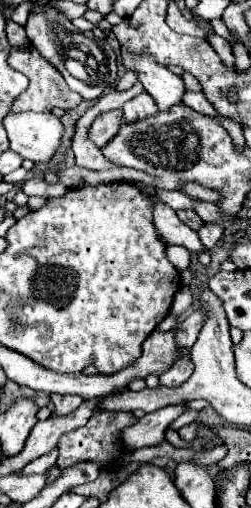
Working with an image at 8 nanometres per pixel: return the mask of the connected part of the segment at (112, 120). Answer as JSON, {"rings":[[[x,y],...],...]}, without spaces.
{"rings":[[[121,108],[99,114],[99,116],[95,118],[91,130],[89,130],[91,140],[93,140],[99,148],[103,148],[103,144],[107,144],[107,140],[113,140],[113,138],[115,138],[115,132],[119,132],[121,118],[123,118],[123,110],[121,110]]]}

